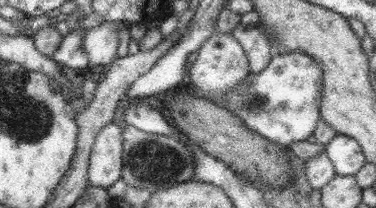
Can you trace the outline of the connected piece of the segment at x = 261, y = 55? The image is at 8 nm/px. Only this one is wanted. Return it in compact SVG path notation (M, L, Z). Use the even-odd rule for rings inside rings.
M238 22L235 27L230 30L229 33L236 41L241 45L244 50L247 62L249 65L249 73L258 73L261 69L264 69L268 65L268 61L273 56L272 46L268 41L264 32L258 25L242 25Z

